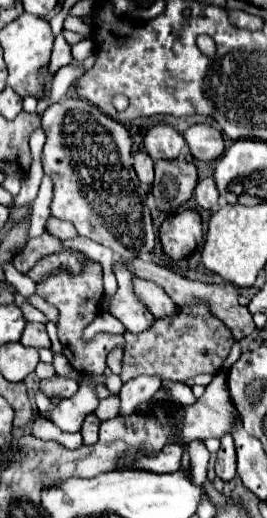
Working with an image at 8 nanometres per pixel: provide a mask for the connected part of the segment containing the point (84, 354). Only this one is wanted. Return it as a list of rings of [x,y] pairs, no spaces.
[[[89,263],[81,275],[69,275],[69,271],[61,271],[59,275],[51,275],[43,283],[37,283],[37,295],[59,309],[59,341],[63,343],[63,353],[69,363],[83,375],[103,375],[105,359],[115,347],[123,347],[125,339],[121,335],[97,333],[91,341],[83,339],[83,329],[89,321],[93,321],[95,311],[99,311],[99,301],[103,297],[103,269],[97,263]]]

